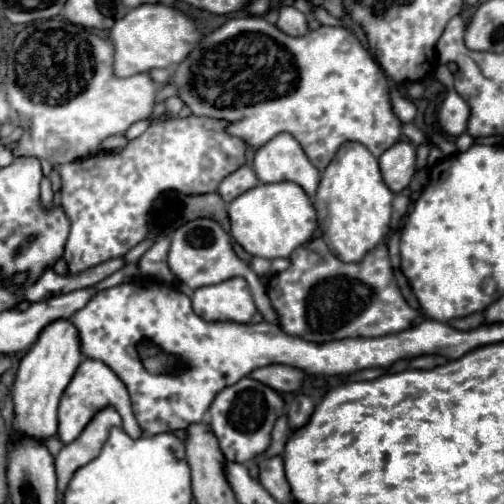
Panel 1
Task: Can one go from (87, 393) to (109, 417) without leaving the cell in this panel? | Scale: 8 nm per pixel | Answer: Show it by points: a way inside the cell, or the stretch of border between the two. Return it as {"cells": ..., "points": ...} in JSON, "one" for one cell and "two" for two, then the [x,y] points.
{"cells":"two","points":[[75,439],[80,436],[84,427],[90,422],[90,419],[100,409],[104,409],[108,405],[113,405],[122,416],[123,428]]}

